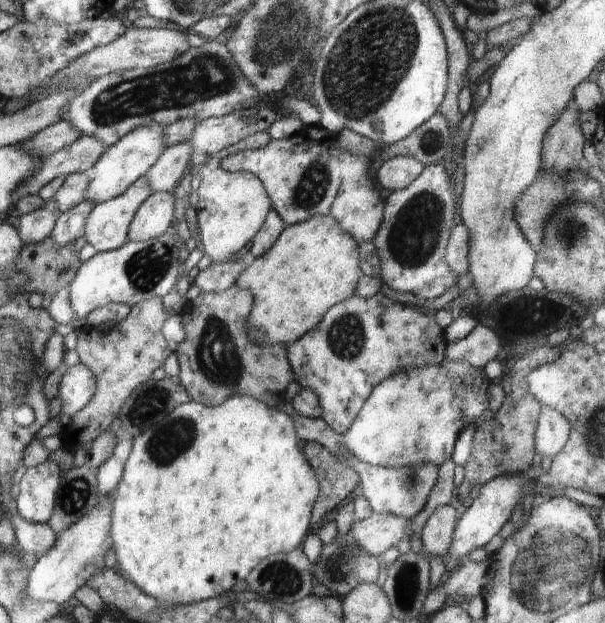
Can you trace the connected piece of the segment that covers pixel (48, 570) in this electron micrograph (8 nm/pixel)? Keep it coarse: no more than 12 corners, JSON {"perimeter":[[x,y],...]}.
{"perimeter":[[112,495],[56,536],[23,601],[66,606],[105,567]]}

